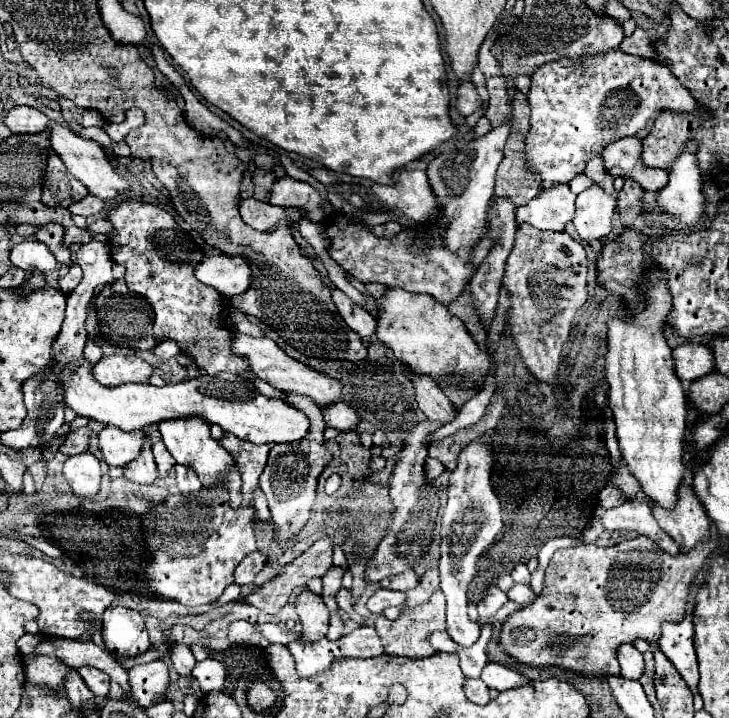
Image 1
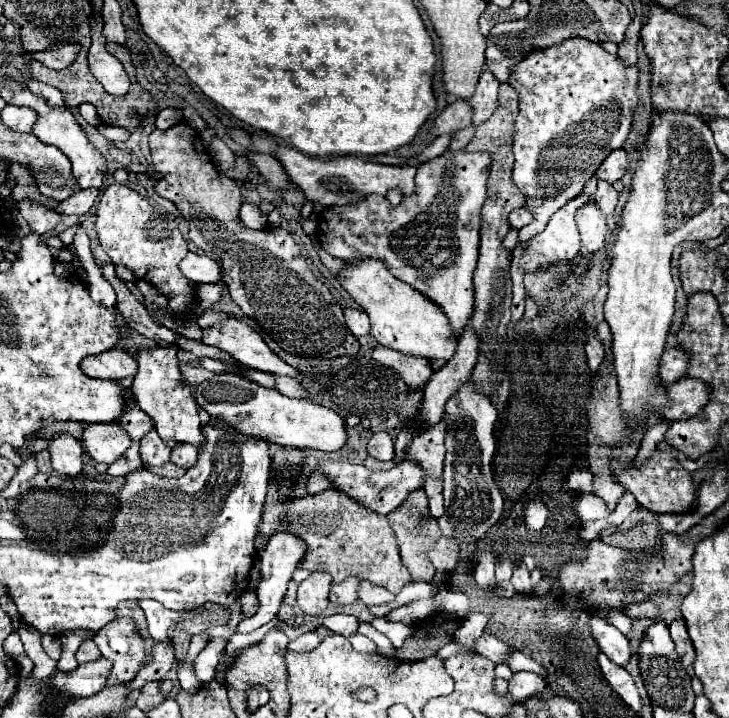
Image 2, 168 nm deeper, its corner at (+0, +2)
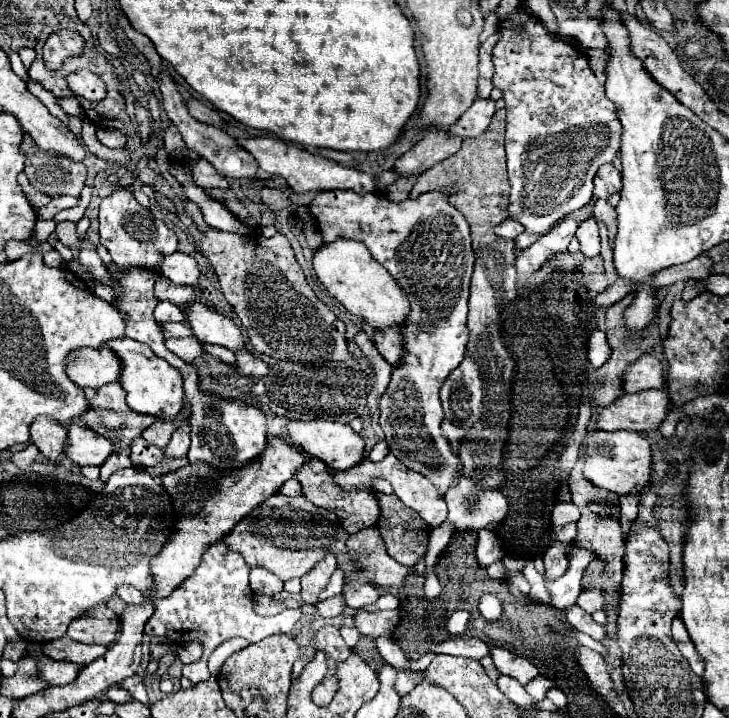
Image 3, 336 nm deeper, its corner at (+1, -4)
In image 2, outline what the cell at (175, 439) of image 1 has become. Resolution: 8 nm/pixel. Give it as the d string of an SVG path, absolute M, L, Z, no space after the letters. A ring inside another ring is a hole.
M175 348L139 350L135 352L135 360L139 364L139 370L133 378L131 392L133 392L135 404L153 418L155 430L161 436L161 440L169 448L173 448L177 442L189 442L199 448L203 444L203 434L201 434L201 422L197 416L197 402L193 398L191 388L183 384L177 350Z

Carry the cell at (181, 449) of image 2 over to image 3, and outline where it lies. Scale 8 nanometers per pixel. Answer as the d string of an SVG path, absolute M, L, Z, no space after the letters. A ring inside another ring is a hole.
M184 424L184 426L174 430L168 446L164 448L164 454L166 454L168 460L184 458L188 454L188 448L190 448L190 426Z

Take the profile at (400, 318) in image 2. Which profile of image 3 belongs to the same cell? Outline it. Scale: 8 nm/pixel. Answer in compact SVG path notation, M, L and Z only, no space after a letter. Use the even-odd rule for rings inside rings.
M338 240L330 246L322 246L314 252L314 270L324 288L342 302L342 306L360 318L364 318L374 330L386 330L392 326L402 328L410 316L408 296L400 290L396 280L376 262L364 244L356 240Z

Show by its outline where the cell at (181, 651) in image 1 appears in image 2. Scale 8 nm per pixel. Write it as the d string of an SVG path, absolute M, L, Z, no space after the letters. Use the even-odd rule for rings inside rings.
M141 598L139 606L145 612L147 626L149 626L151 638L155 642L167 642L167 628L171 624L177 624L179 620L195 618L195 616L201 614L201 610L195 610L195 612L173 612L173 610L163 608L159 602L155 602L151 598Z

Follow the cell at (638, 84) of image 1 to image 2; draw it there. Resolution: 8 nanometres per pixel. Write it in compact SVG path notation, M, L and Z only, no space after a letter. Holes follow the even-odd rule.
M569 38L565 40L563 44L557 44L557 46L551 46L551 48L535 48L531 50L519 64L515 64L515 68L511 68L511 76L507 80L515 92L519 94L519 116L515 120L515 136L513 136L513 156L515 156L515 164L513 164L513 182L515 186L525 194L525 206L527 210L533 212L535 220L527 226L523 226L519 230L519 236L521 236L521 242L529 240L531 236L539 234L545 230L547 226L547 220L563 206L567 204L569 200L573 200L575 196L581 194L585 182L597 172L597 168L601 166L601 162L605 160L607 154L611 154L613 150L621 148L623 142L627 140L629 132L631 132L631 120L633 120L633 110L639 102L639 96L637 96L637 68L635 66L625 66L617 56L611 56L607 54L599 44L591 42L591 40L585 40L585 38Z

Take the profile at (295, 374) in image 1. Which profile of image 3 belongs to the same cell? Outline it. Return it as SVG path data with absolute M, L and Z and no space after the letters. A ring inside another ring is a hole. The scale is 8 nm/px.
M194 302L186 310L186 320L188 320L194 336L202 344L224 346L224 348L228 348L232 352L246 350L246 342L242 338L240 328L230 318L210 310L206 304Z

